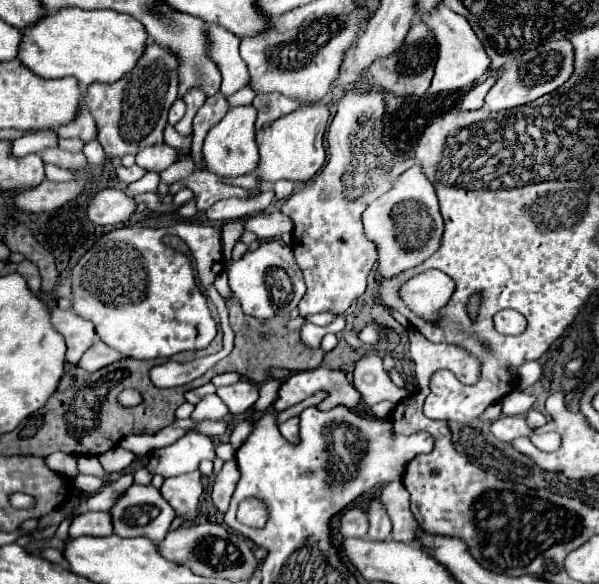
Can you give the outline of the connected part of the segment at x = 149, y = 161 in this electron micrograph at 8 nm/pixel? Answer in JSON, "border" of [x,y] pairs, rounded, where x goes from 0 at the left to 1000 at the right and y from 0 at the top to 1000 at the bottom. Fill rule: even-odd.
{"border":[[[257,247],[227,264],[227,281],[240,291],[270,295],[297,274],[297,257],[284,253],[280,247]]]}

